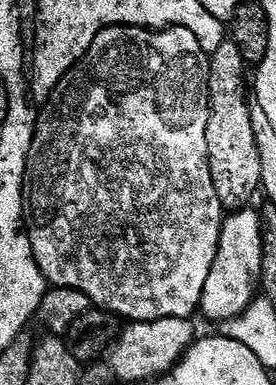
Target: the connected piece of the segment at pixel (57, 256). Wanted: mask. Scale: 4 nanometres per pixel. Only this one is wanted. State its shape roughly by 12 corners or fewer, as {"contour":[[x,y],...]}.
{"contour":[[106,26],[37,116],[31,248],[118,319],[198,313],[209,55]]}

